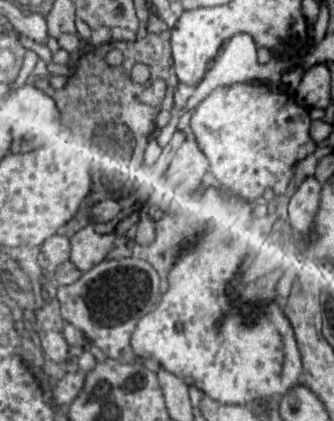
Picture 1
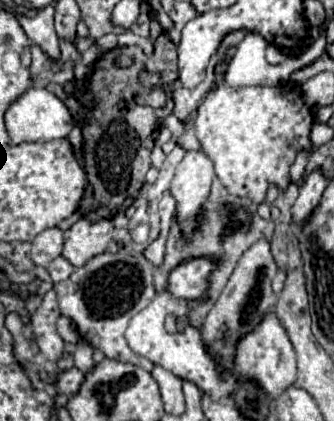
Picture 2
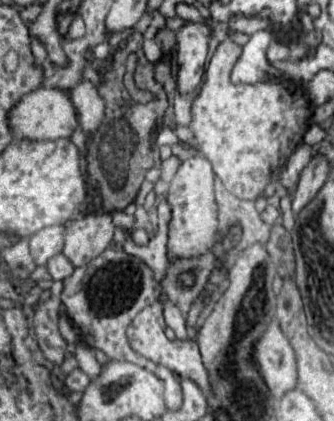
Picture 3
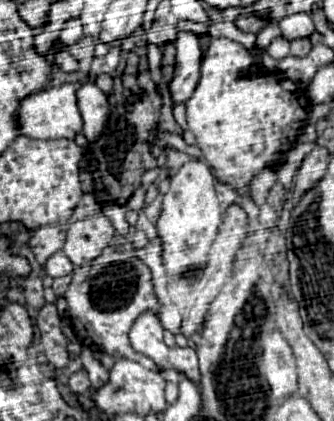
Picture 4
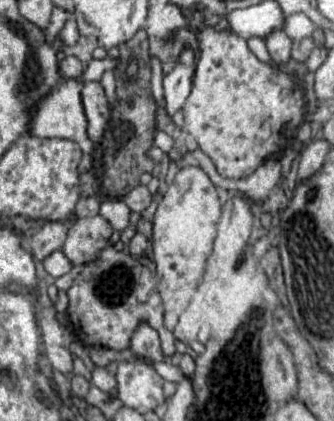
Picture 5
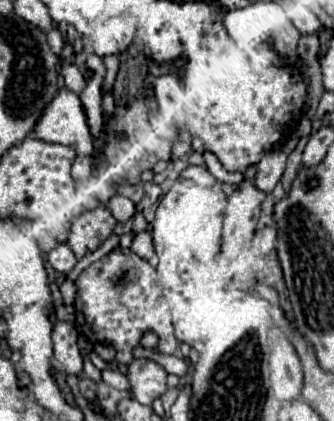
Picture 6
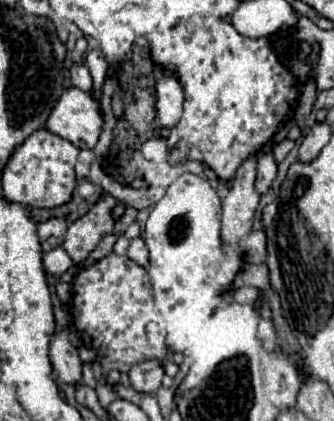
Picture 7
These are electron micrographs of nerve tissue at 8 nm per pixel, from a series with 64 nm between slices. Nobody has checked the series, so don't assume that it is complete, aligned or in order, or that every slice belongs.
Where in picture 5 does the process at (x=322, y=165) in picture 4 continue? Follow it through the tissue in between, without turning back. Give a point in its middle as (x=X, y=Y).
(x=312, y=161)

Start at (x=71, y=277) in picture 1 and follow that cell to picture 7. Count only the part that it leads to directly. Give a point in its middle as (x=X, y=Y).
(x=57, y=262)

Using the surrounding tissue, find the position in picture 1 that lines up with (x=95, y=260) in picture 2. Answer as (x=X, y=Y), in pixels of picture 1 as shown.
(x=101, y=264)

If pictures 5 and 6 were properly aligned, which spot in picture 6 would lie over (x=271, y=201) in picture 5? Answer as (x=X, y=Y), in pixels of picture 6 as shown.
(x=276, y=197)

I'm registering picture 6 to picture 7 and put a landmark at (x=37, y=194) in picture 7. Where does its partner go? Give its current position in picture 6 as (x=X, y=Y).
(x=32, y=199)

